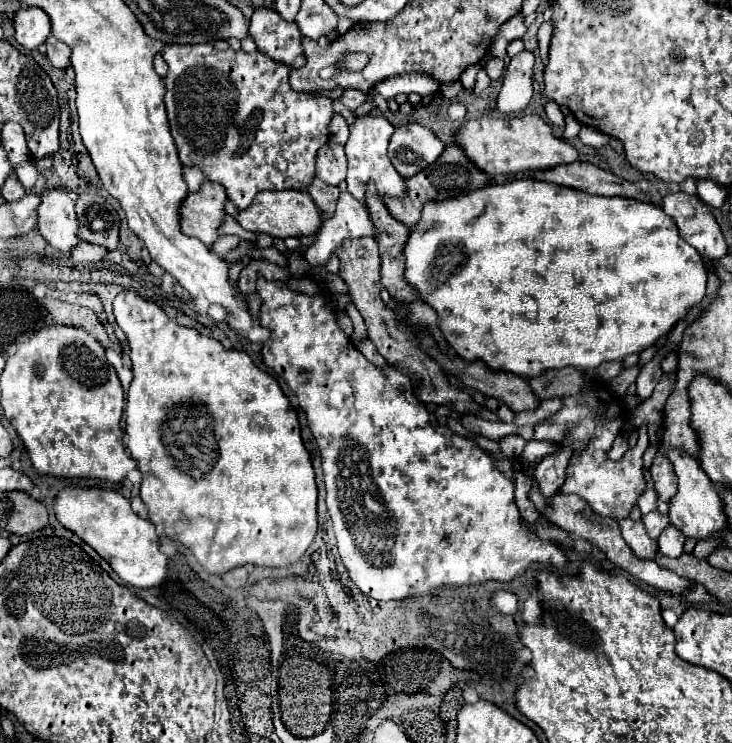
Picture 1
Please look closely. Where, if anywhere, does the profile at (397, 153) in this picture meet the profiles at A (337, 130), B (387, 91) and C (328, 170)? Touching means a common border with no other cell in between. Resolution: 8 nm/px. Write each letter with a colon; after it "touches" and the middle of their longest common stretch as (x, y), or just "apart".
A: apart
B: apart
C: apart

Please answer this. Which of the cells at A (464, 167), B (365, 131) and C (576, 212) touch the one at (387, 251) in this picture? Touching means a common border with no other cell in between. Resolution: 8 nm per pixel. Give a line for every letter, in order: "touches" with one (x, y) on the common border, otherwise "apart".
A: touches (393, 216)
B: touches (376, 191)
C: touches (405, 267)

